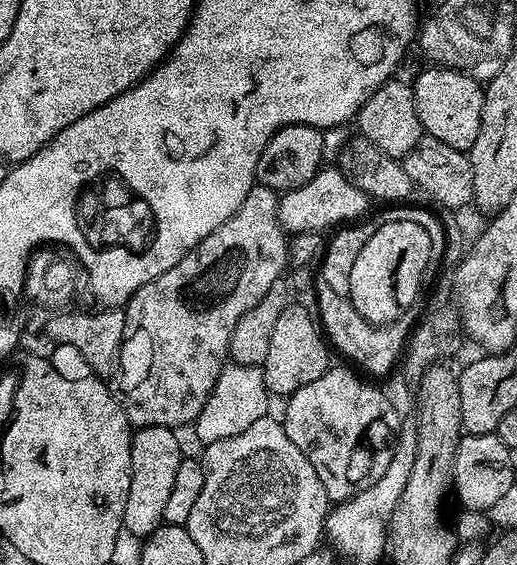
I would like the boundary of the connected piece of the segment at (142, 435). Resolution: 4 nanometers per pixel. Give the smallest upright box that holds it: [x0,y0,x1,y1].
[123,425,184,539]

